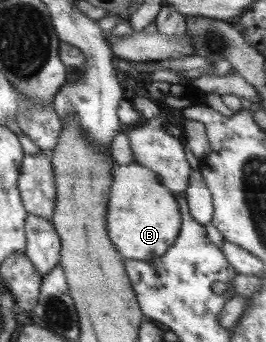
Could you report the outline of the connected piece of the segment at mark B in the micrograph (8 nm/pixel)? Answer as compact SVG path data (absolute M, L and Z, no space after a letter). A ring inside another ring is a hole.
M136 162L117 165L109 196L109 238L124 260L152 260L176 242L182 224L176 196L161 183L157 173Z

